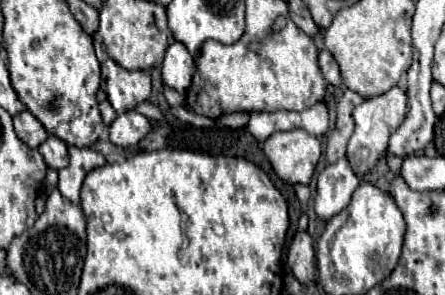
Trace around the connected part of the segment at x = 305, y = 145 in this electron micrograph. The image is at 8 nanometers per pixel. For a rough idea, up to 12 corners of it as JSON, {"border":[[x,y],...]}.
{"border":[[303,129],[277,131],[261,151],[279,179],[307,185],[321,143]]}

